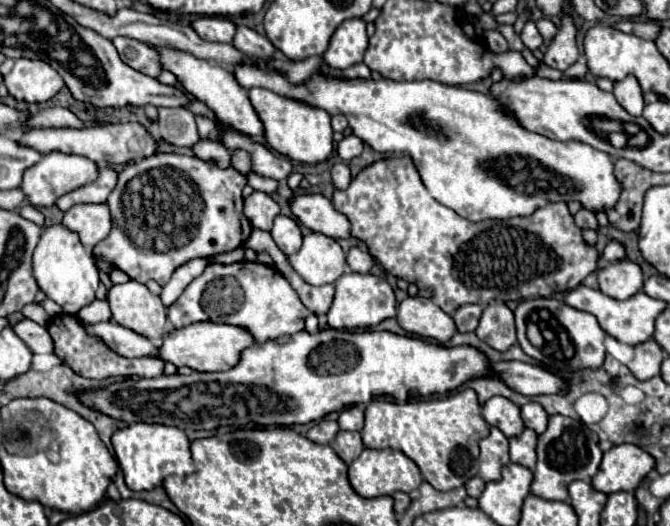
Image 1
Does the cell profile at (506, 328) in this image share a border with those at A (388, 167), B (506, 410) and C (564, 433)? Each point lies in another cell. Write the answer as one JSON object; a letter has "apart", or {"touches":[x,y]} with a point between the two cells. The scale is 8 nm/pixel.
{"A":{"touches":[496,299]},"B":"apart","C":"apart"}

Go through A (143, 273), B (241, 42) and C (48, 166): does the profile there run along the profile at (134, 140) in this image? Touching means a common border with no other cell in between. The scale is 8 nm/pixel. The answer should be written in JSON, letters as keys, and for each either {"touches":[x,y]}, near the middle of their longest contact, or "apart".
{"A":{"touches":[140,158]},"B":"apart","C":{"touches":[73,153]}}

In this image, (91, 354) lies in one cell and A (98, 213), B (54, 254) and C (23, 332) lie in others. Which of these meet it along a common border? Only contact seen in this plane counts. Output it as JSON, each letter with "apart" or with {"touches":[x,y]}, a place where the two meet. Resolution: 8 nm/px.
{"A":"apart","B":{"touches":[69,314]},"C":{"touches":[51,339]}}

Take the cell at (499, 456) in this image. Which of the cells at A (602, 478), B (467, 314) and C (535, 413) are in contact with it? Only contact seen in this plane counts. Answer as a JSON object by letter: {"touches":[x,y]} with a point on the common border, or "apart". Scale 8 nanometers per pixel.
{"A":"apart","B":"apart","C":"apart"}

